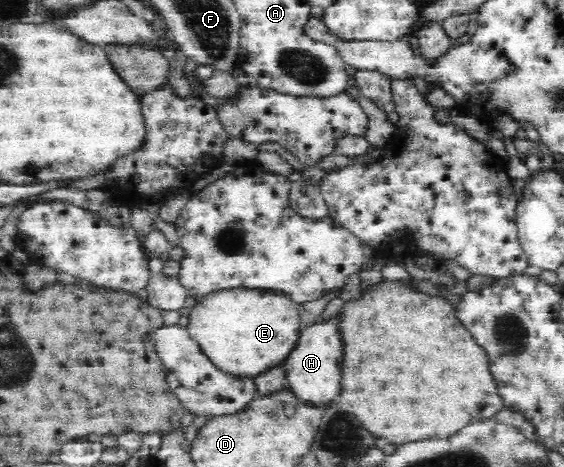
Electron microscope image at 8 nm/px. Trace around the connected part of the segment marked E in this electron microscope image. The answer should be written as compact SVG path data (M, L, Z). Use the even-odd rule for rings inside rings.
M222 287L197 301L189 313L187 332L221 370L256 376L282 364L293 350L300 330L297 303L275 290Z

